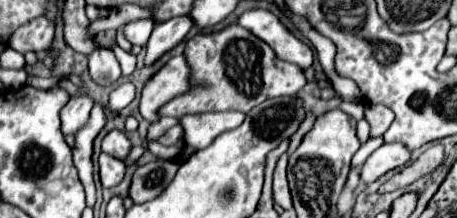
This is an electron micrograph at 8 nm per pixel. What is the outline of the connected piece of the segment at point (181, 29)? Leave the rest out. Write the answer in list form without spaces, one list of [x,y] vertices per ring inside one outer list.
[[[173,17],[165,23],[155,25],[155,29],[147,41],[145,63],[149,65],[149,63],[157,61],[163,53],[173,49],[177,43],[181,43],[191,27],[193,27],[191,17]]]

